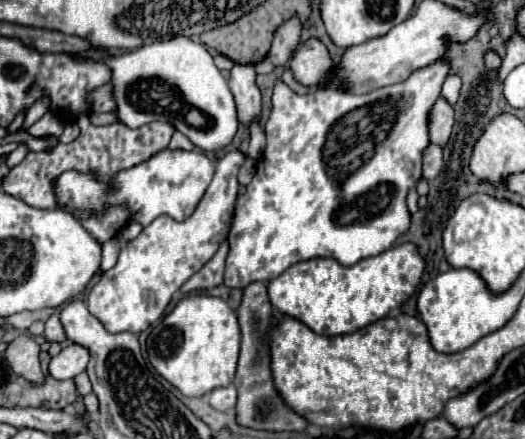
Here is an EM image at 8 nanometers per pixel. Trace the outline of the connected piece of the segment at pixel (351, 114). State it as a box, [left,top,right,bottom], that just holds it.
[225,60,449,288]

